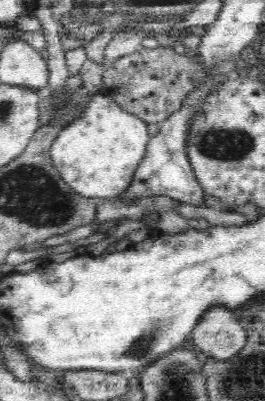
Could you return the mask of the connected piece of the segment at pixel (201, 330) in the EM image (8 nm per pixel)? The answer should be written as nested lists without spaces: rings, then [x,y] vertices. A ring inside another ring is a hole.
[[[213,307],[207,311],[207,314],[203,315],[201,321],[194,327],[191,335],[193,335],[195,345],[201,349],[201,353],[205,353],[203,358],[215,359],[217,362],[225,362],[227,359],[234,358],[247,343],[246,333],[239,324],[238,316],[222,307]]]

